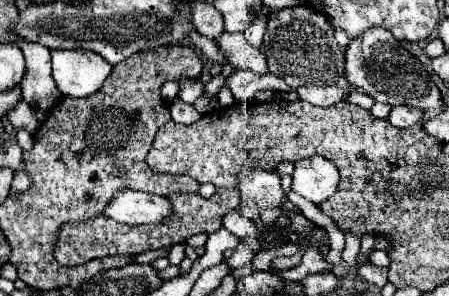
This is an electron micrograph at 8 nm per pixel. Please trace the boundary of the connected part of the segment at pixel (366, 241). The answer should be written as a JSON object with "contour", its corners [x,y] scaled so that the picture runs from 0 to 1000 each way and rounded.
{"contour":[[[813,791],[804,804],[802,851],[795,865],[795,882],[802,892],[813,892],[822,882],[822,865],[833,845],[833,797]]]}

